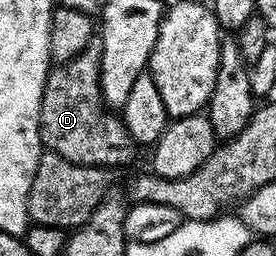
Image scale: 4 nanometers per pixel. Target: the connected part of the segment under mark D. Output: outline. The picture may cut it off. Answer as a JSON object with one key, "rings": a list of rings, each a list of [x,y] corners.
{"rings":[[[92,39],[85,47],[85,51],[81,51],[81,55],[77,55],[72,61],[56,64],[48,72],[47,83],[42,86],[39,98],[39,139],[44,150],[61,155],[78,165],[98,165],[100,167],[127,165],[134,159],[137,146],[135,140],[129,135],[129,131],[123,126],[122,120],[118,116],[110,117],[106,113],[108,110],[105,108],[99,82],[102,54],[102,40]]]}

